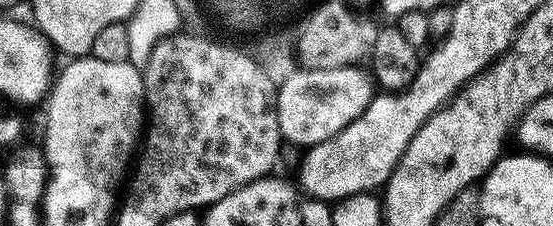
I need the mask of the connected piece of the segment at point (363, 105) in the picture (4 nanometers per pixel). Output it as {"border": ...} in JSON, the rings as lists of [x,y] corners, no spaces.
{"border":[[[298,69],[276,90],[280,136],[301,147],[315,146],[332,139],[345,125],[352,123],[368,107],[373,91],[359,81],[359,69]]]}

